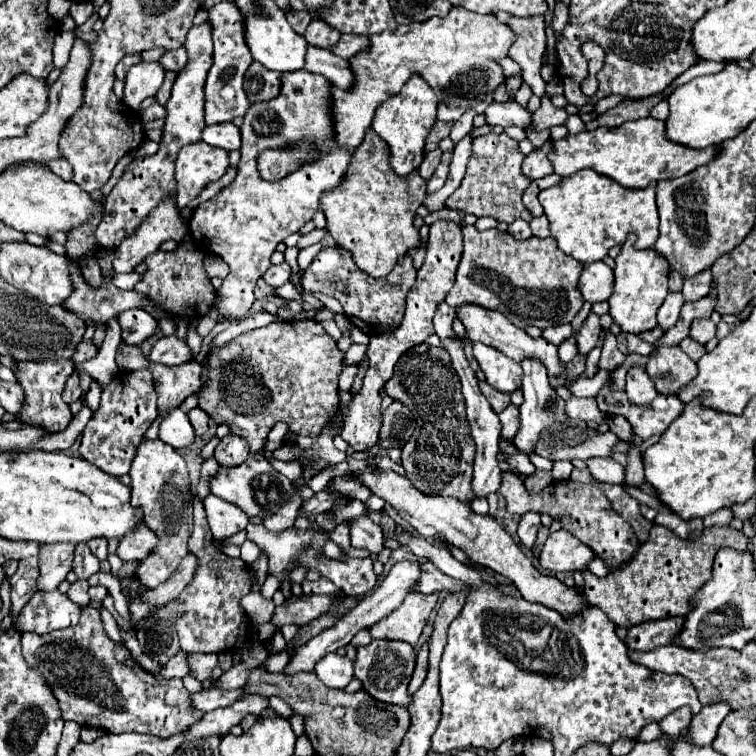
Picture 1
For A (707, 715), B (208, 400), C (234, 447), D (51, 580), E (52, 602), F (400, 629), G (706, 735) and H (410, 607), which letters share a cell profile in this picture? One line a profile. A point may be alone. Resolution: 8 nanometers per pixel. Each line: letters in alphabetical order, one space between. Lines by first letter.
A G
B
C
D
E
F H

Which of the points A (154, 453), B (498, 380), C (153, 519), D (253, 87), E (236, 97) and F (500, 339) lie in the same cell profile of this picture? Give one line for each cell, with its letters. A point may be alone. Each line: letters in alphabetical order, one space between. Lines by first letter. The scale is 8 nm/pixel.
A C
B
D
E
F

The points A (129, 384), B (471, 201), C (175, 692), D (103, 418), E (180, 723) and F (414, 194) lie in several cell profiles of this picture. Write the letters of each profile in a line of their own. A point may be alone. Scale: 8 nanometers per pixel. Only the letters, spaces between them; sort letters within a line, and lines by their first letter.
A D
B
C E
F

